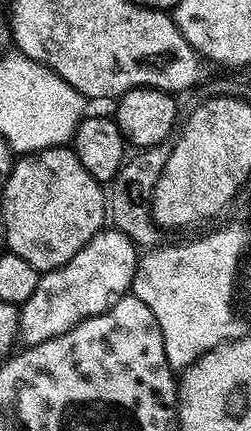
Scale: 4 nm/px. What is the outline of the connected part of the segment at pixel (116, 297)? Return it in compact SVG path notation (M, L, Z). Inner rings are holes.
M106 226L102 231L97 232L64 266L41 273L32 298L28 298L28 302L20 305L21 343L29 346L51 340L72 330L80 322L104 314L109 308L116 306L116 302L120 302L120 298L131 291L134 275L138 269L139 255L139 249L123 232L119 232L113 226Z

